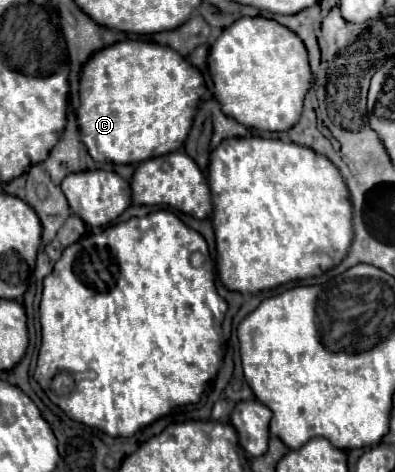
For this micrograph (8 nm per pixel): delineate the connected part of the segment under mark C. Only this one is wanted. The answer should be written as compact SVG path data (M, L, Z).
M121 41L97 51L85 63L79 83L81 105L77 109L77 123L82 142L95 161L121 165L141 163L181 149L205 91L203 77L197 67L177 51L149 41Z

